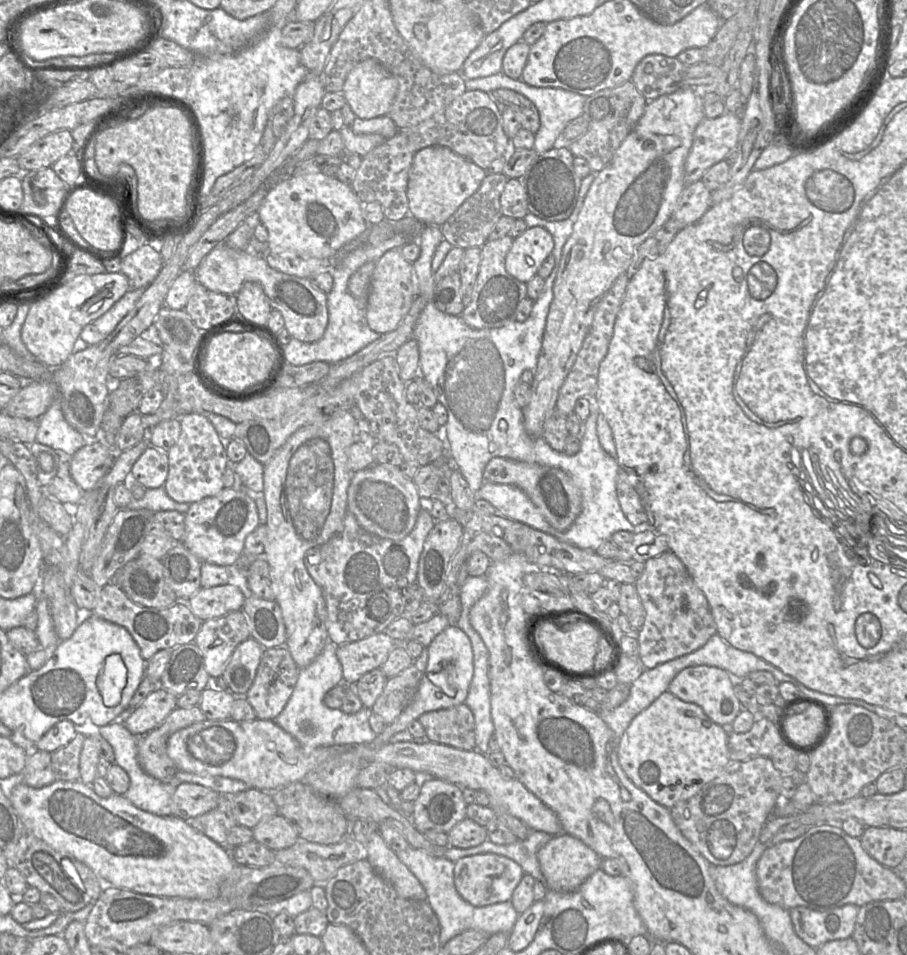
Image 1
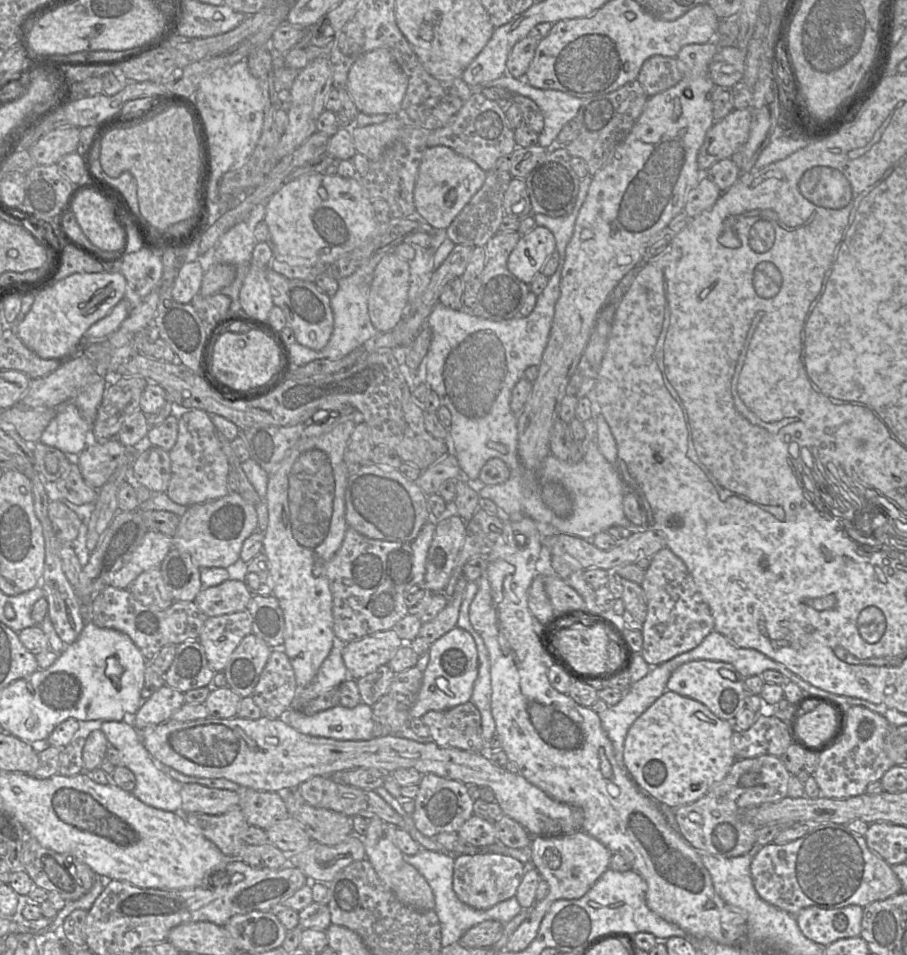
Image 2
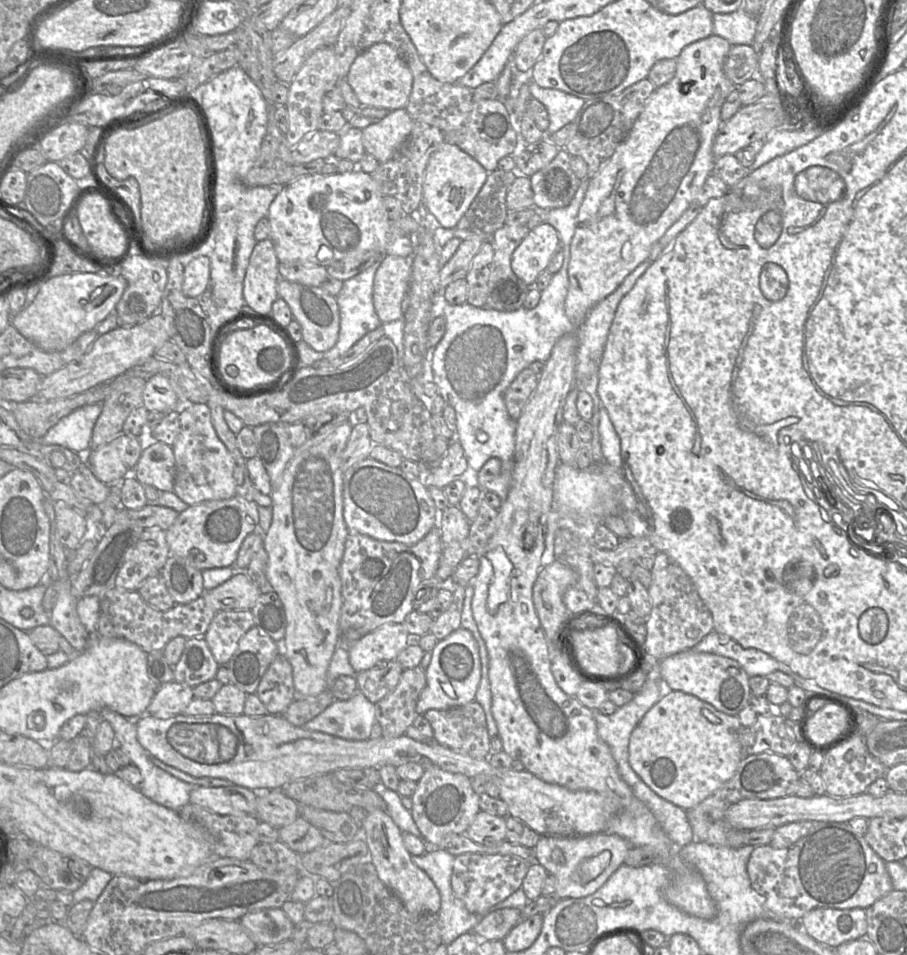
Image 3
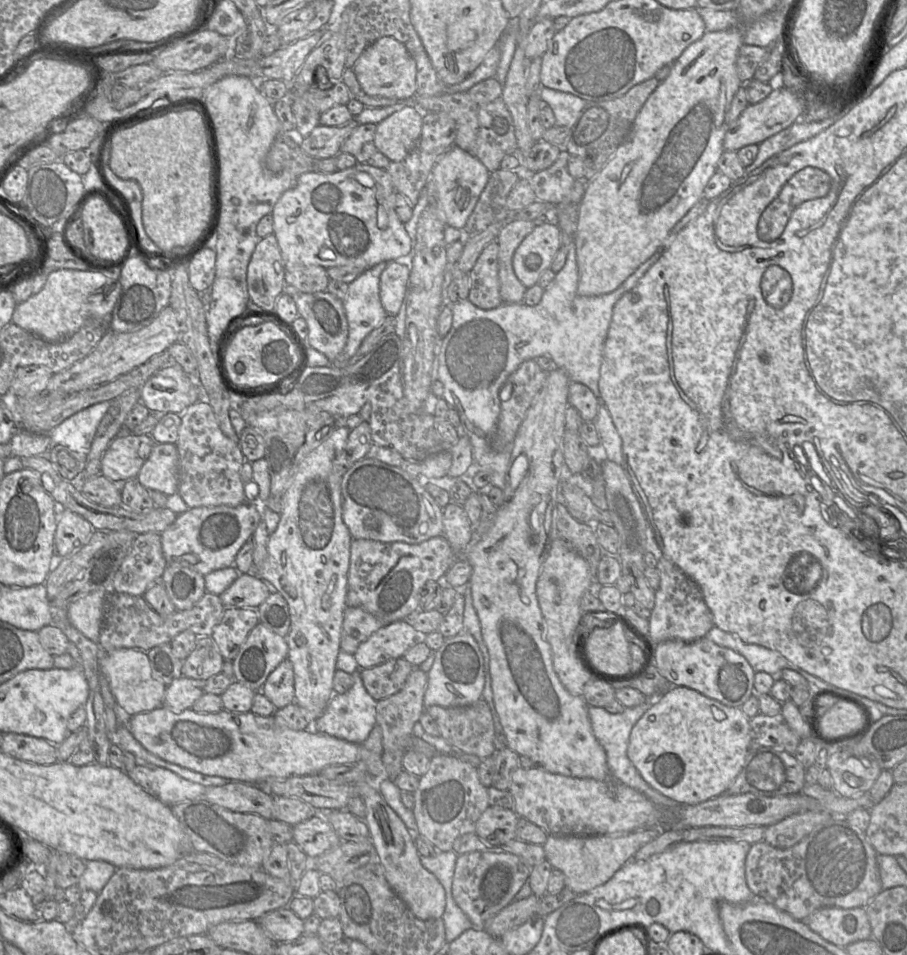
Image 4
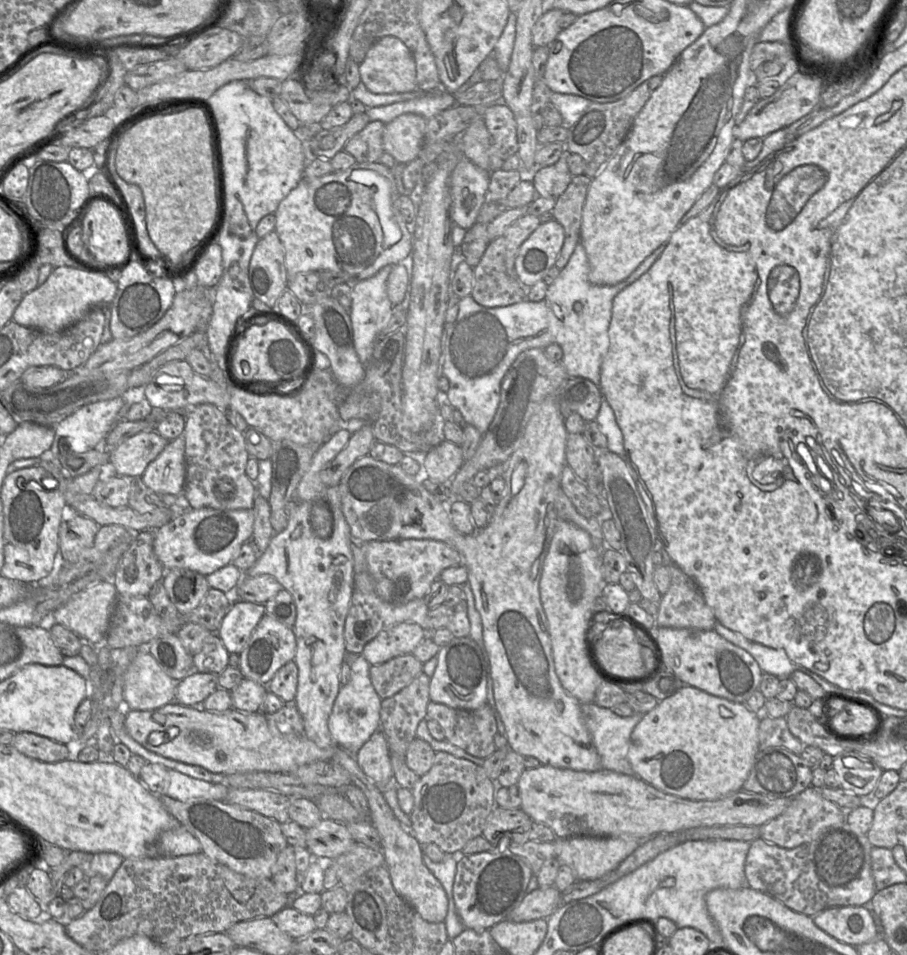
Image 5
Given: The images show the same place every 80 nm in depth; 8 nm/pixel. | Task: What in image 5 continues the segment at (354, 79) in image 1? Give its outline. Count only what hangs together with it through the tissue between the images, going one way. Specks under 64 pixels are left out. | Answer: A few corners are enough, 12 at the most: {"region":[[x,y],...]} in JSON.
{"region":[[397,37],[377,40],[359,65],[374,94],[417,89],[416,64]]}

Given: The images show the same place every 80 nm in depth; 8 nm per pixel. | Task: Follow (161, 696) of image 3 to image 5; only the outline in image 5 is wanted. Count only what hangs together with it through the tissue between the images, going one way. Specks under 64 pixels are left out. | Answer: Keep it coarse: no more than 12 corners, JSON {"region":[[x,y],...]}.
{"region":[[193,670],[178,682],[175,701],[201,706],[217,676]]}

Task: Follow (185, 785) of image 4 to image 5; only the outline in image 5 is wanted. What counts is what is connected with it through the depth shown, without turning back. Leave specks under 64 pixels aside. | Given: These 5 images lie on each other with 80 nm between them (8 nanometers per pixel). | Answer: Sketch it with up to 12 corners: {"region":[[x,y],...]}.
{"region":[[169,769],[165,795],[225,801],[230,788]]}

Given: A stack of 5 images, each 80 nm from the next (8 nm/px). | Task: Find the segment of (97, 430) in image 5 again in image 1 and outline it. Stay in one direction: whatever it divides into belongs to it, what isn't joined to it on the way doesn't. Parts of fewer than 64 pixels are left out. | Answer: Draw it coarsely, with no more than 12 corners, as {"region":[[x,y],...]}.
{"region":[[60,396],[38,419],[36,442],[73,456],[88,440],[64,418]]}

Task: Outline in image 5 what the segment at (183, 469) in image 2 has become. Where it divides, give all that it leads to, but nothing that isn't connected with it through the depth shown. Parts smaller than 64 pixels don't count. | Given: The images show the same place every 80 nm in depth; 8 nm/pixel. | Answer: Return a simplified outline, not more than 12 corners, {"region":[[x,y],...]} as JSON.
{"region":[[225,411],[184,412],[192,509],[253,509],[243,432]]}

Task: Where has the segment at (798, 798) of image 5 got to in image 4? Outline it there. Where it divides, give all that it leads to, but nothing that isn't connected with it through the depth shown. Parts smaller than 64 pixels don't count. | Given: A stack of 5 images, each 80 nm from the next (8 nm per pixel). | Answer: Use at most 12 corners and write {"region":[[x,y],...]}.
{"region":[[792,814],[765,827],[764,841],[788,849],[833,816]]}

